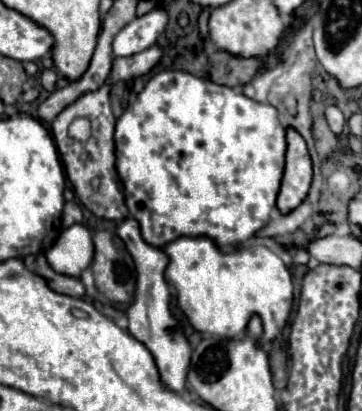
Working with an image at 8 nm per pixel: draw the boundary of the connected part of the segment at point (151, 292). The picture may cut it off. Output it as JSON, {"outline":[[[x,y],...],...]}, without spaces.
{"outline":[[[126,217],[122,223],[118,223],[116,233],[124,241],[128,253],[132,255],[132,259],[136,263],[136,273],[138,273],[136,299],[128,309],[128,321],[130,321],[128,331],[140,343],[144,343],[148,347],[148,351],[154,355],[154,361],[158,365],[158,371],[160,371],[164,385],[170,387],[172,391],[182,393],[186,389],[186,375],[188,375],[192,347],[190,347],[188,339],[184,337],[178,321],[170,313],[170,291],[168,291],[168,283],[164,279],[164,269],[168,265],[168,257],[162,249],[152,247],[150,243],[146,243],[142,239],[140,225],[132,217]]]}

